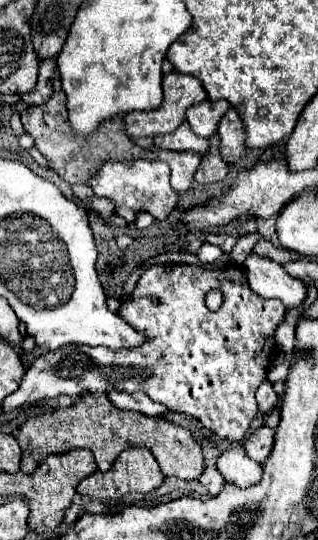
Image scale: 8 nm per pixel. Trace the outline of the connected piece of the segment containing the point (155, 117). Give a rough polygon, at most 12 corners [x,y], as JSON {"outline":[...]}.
{"outline":[[188,74],[162,80],[164,102],[124,116],[128,136],[168,134],[206,90]]}

